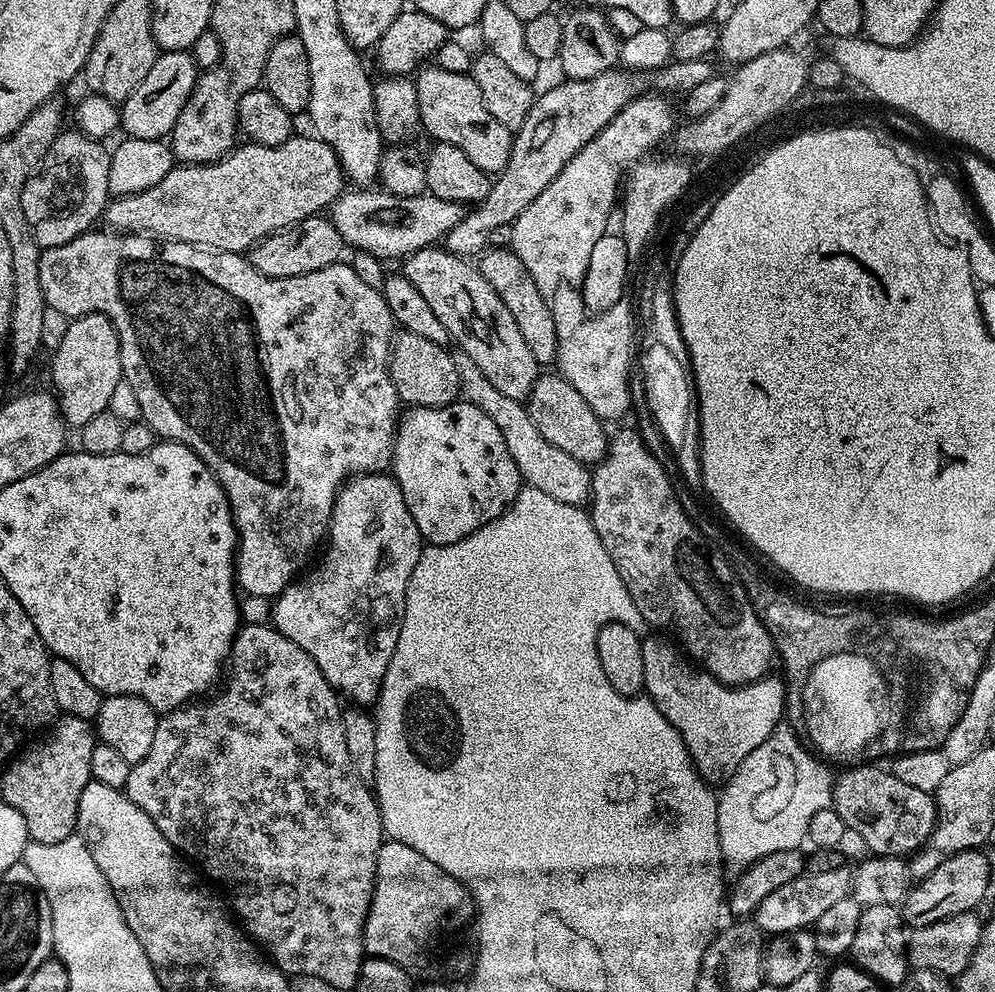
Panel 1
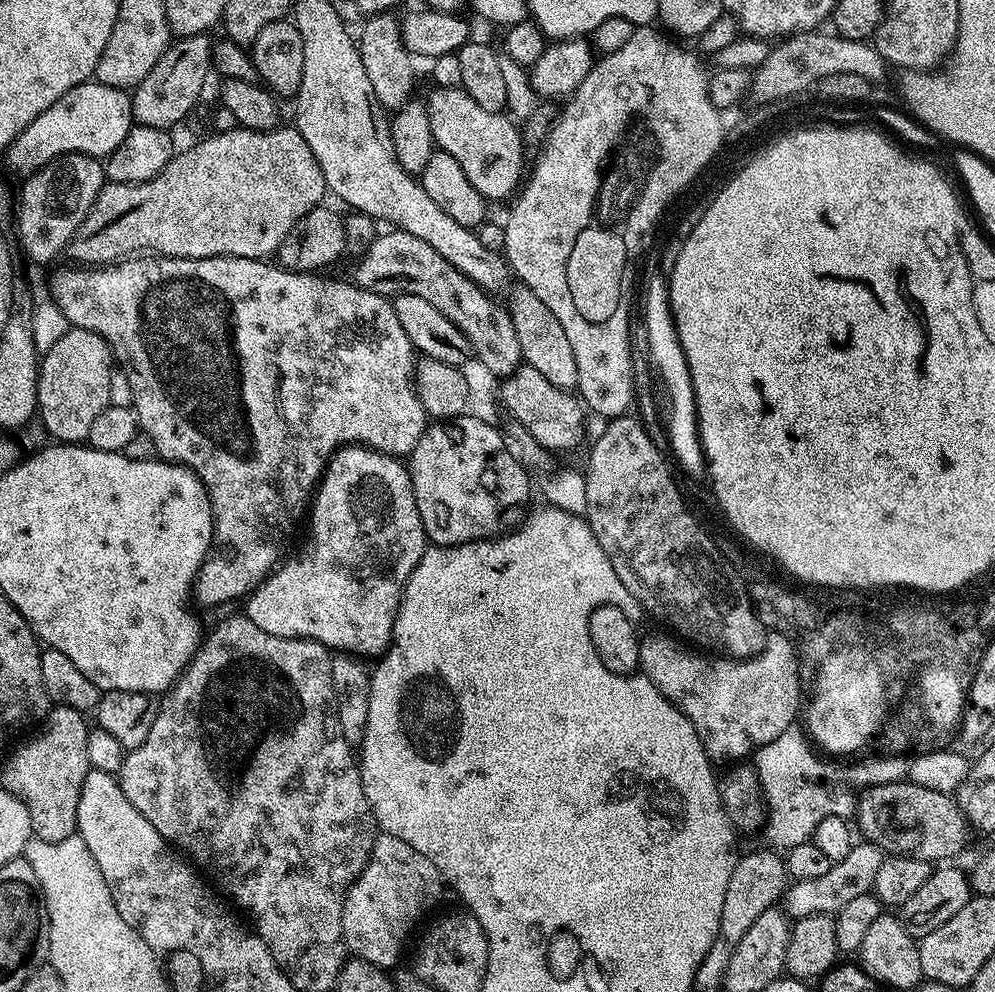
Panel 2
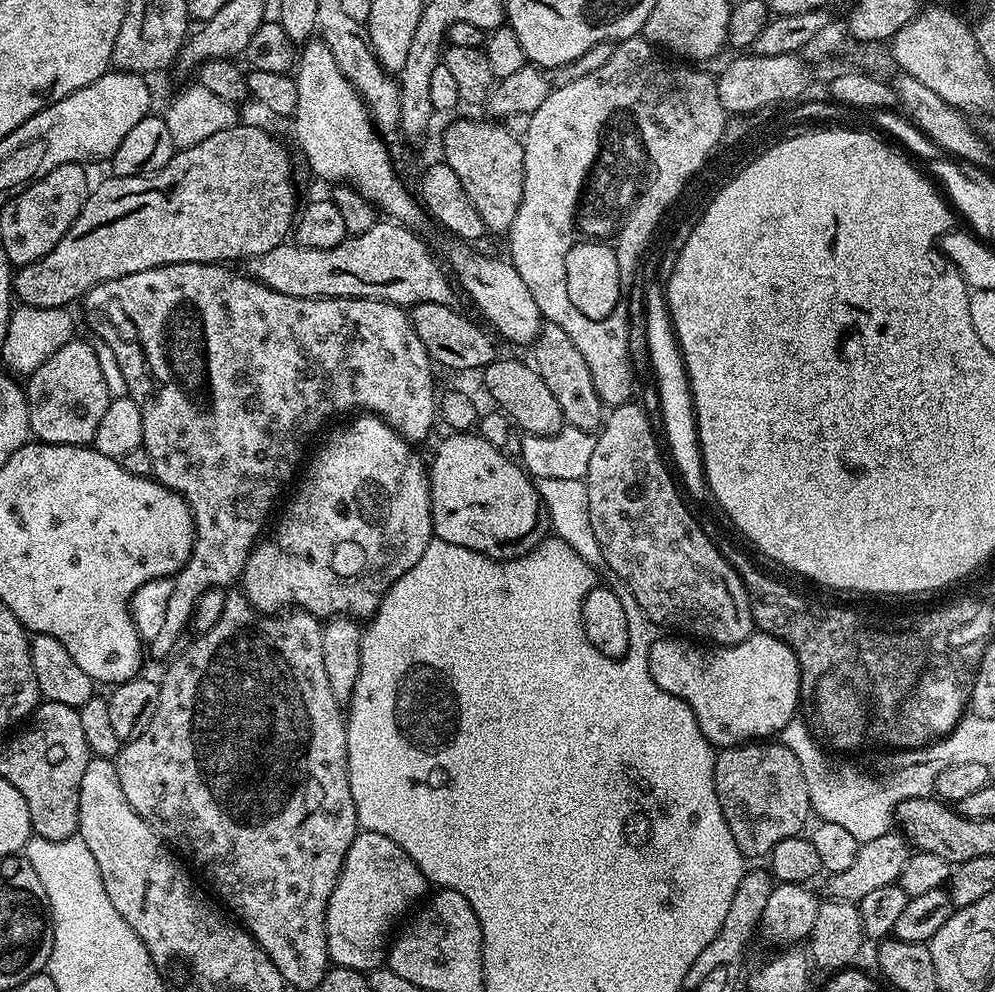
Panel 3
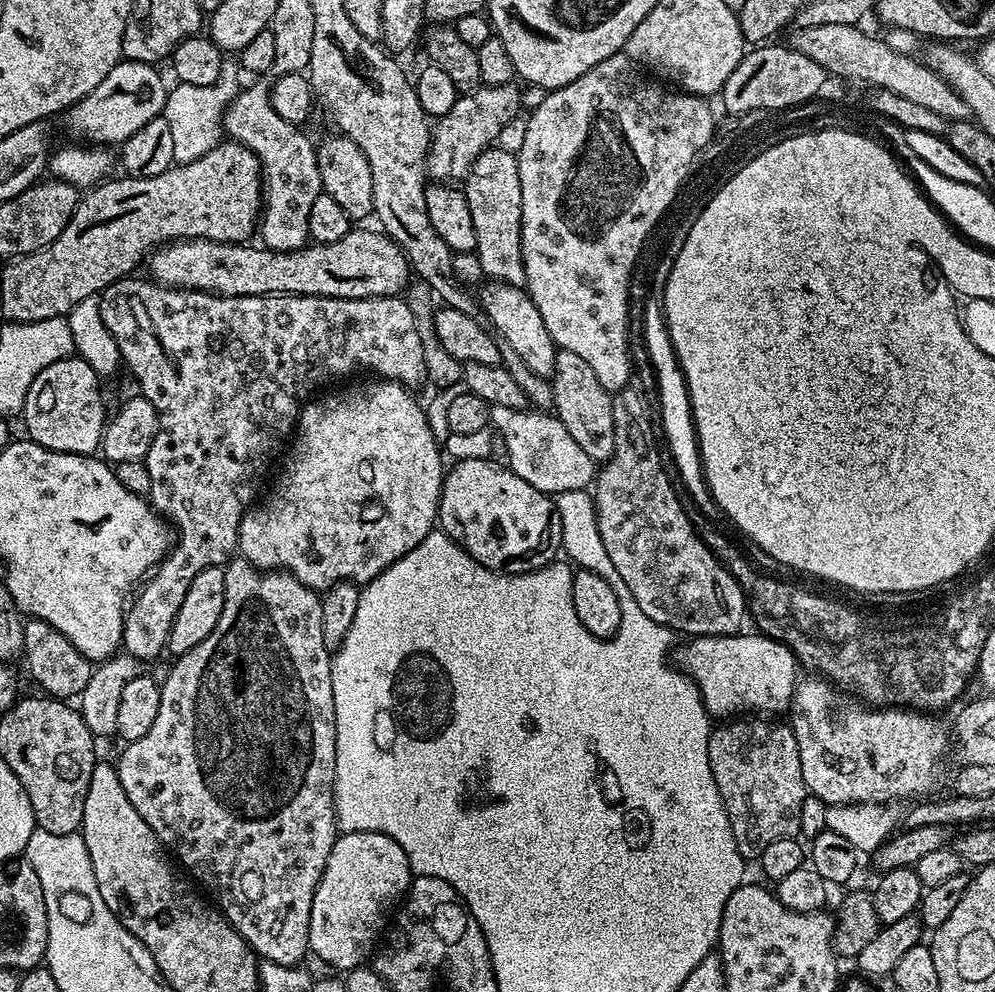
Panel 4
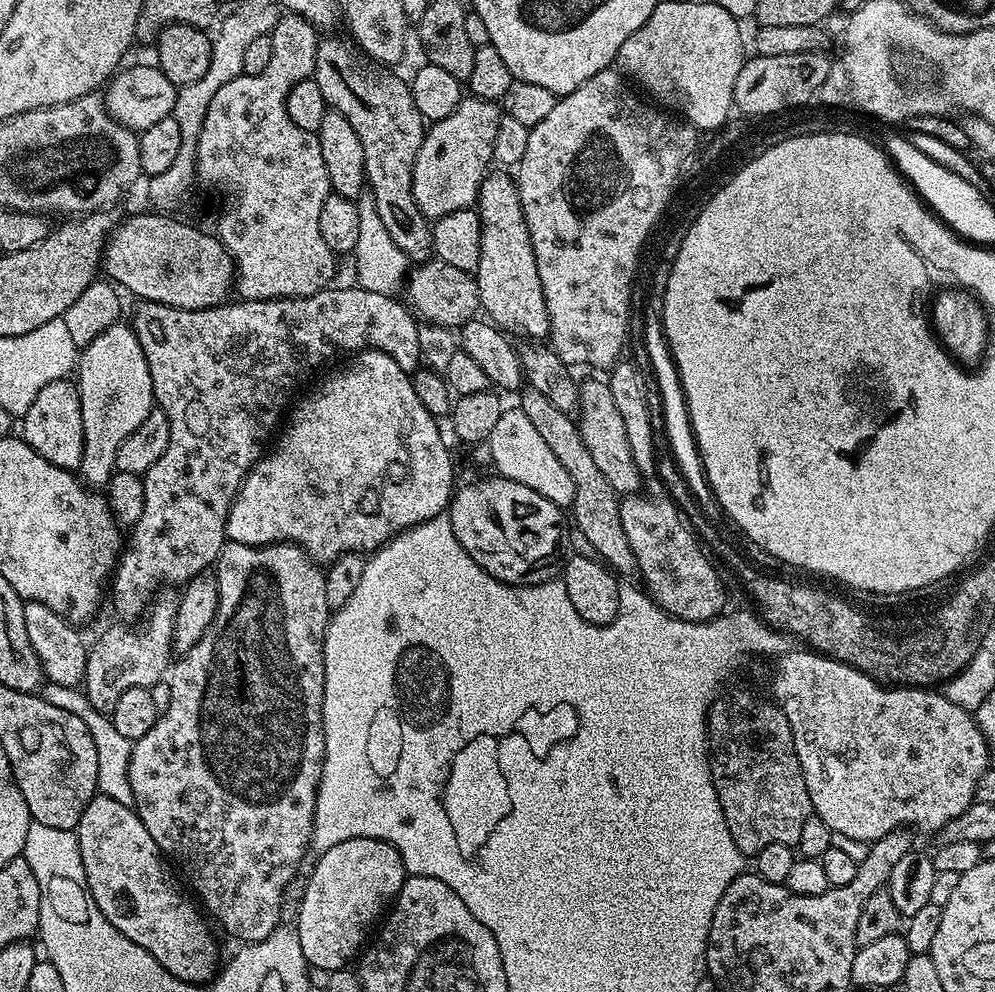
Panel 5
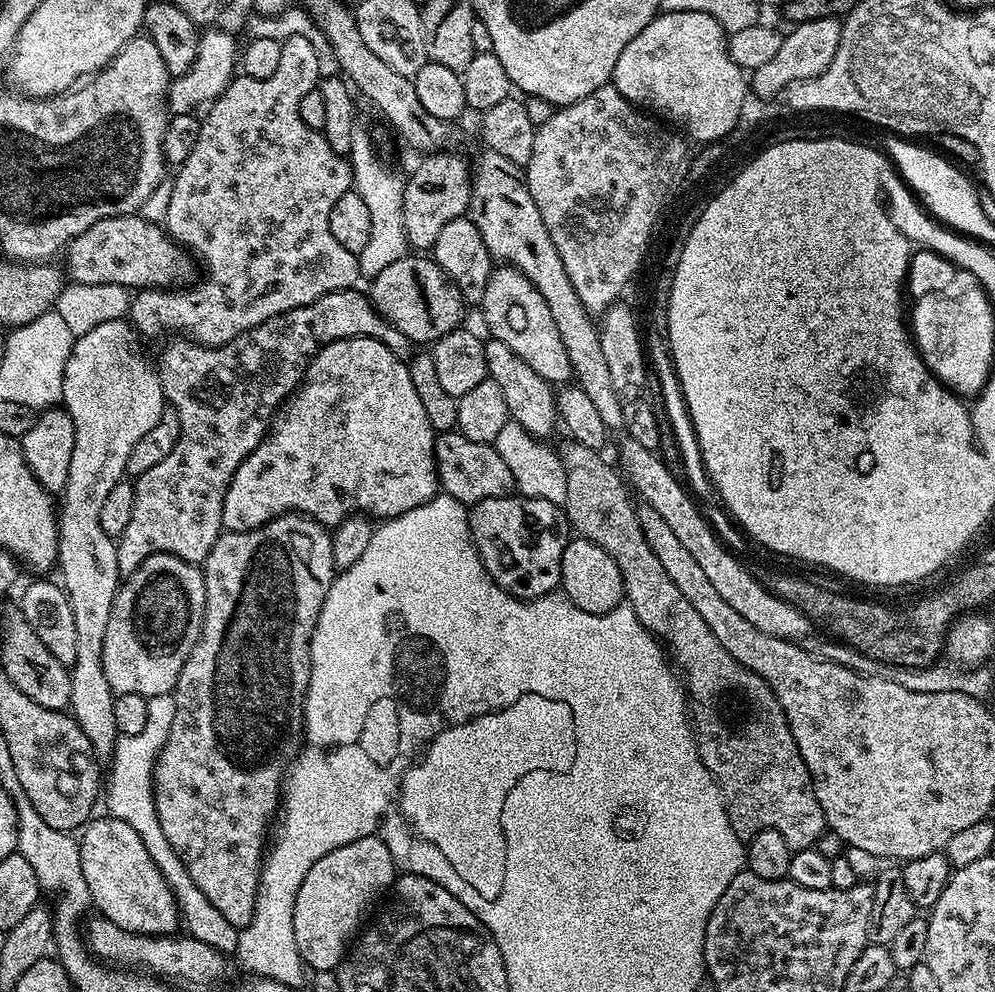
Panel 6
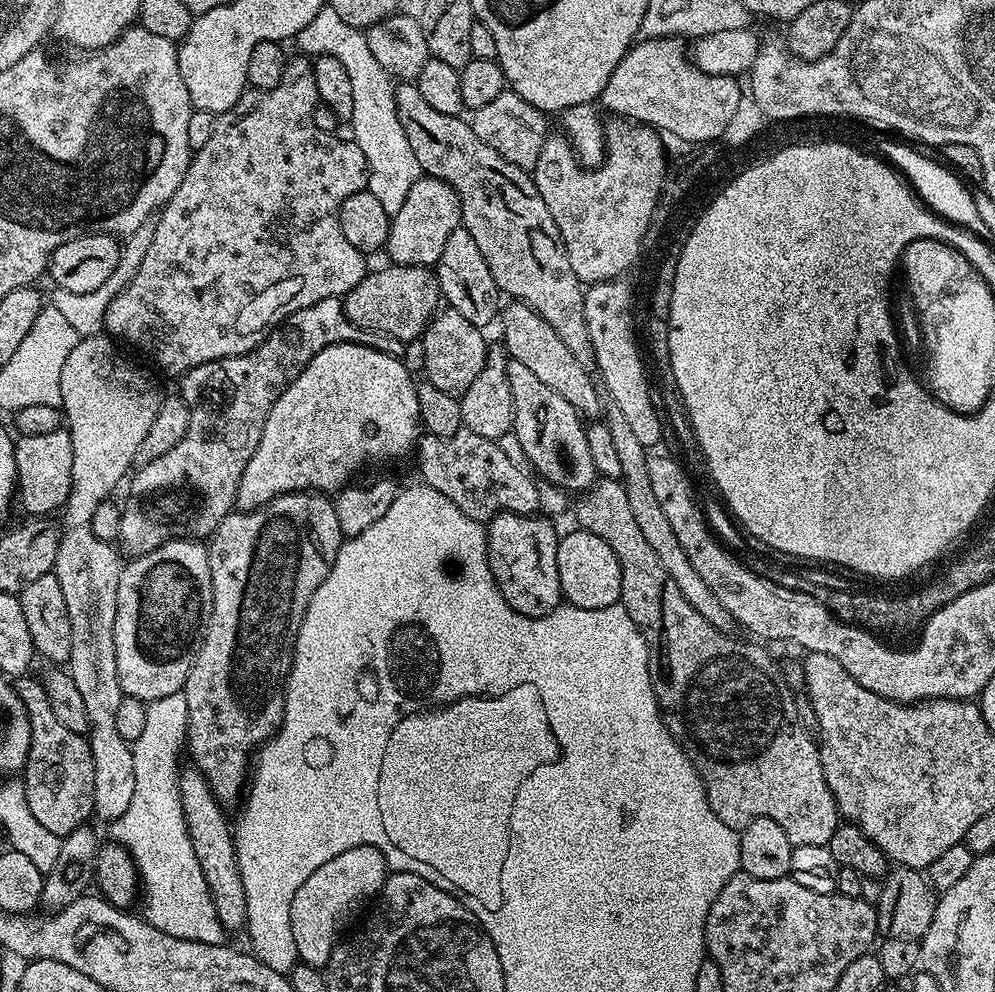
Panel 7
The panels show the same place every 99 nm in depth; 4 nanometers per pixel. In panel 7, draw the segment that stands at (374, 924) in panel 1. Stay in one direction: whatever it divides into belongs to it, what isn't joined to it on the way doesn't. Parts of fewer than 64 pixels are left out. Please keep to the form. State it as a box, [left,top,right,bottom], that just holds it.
[290,844,389,969]

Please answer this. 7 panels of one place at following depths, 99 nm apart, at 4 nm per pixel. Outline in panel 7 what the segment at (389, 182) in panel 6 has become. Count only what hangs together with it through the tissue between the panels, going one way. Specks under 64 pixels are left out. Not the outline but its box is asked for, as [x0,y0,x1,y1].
[299,7,422,218]

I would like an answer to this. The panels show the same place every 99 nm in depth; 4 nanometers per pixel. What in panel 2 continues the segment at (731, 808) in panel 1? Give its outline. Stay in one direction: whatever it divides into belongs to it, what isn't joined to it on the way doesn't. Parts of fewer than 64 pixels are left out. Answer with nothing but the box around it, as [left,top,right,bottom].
[754,726,909,850]

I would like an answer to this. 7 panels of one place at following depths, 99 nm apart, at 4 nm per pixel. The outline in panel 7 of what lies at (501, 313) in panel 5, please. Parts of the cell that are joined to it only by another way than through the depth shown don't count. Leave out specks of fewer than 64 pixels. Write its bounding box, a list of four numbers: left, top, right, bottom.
[498,302,602,418]

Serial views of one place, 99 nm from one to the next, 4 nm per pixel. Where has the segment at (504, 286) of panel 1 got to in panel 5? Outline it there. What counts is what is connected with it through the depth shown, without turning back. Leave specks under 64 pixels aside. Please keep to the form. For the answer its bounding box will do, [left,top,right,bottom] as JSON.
[578,380,642,494]

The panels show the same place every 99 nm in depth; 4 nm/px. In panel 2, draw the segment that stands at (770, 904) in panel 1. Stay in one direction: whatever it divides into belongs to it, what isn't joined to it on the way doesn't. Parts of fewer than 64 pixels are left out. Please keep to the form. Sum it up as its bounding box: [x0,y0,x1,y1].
[782,842,886,920]

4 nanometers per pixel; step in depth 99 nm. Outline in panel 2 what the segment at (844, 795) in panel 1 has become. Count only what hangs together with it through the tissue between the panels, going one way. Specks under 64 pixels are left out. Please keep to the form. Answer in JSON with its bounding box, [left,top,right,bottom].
[854,779,970,862]

